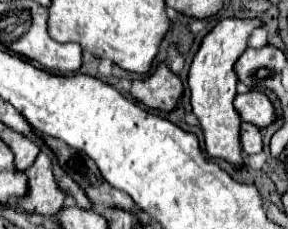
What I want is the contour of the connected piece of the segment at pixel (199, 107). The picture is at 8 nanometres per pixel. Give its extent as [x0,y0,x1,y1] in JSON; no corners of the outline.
[188,17,262,167]

